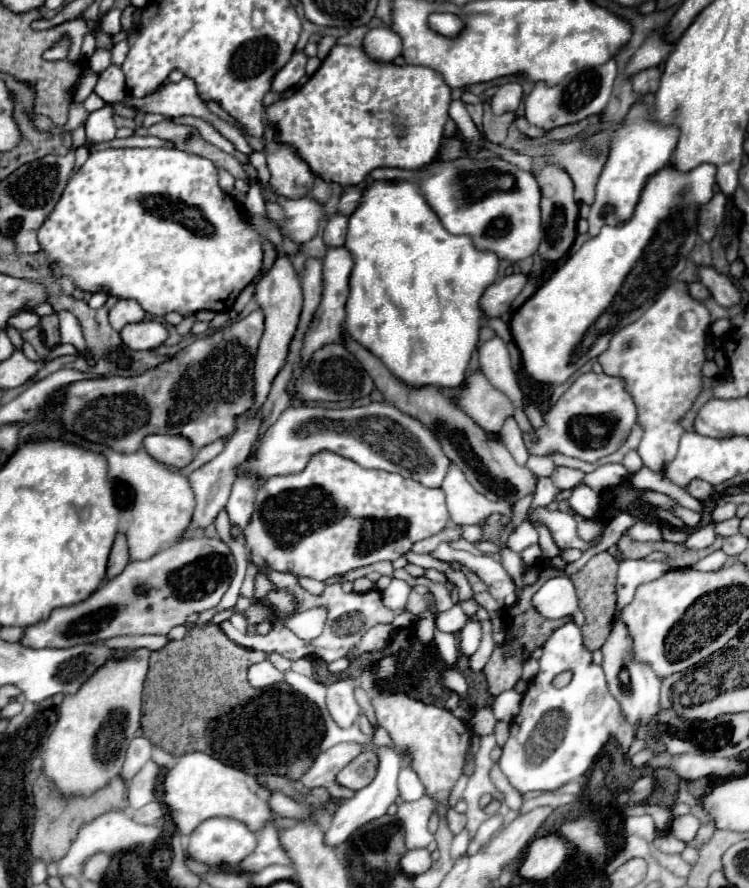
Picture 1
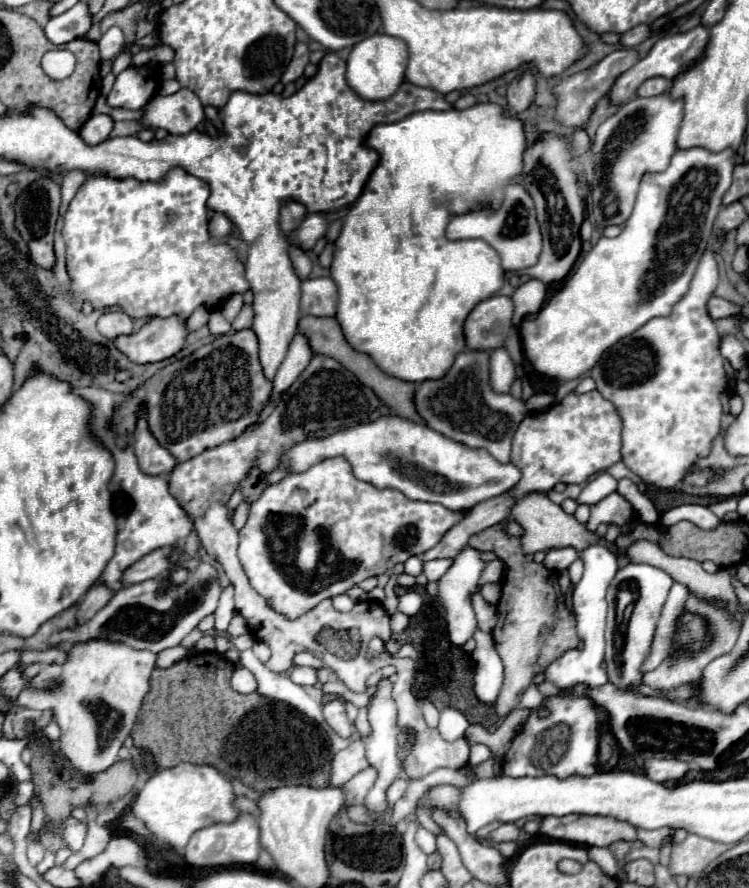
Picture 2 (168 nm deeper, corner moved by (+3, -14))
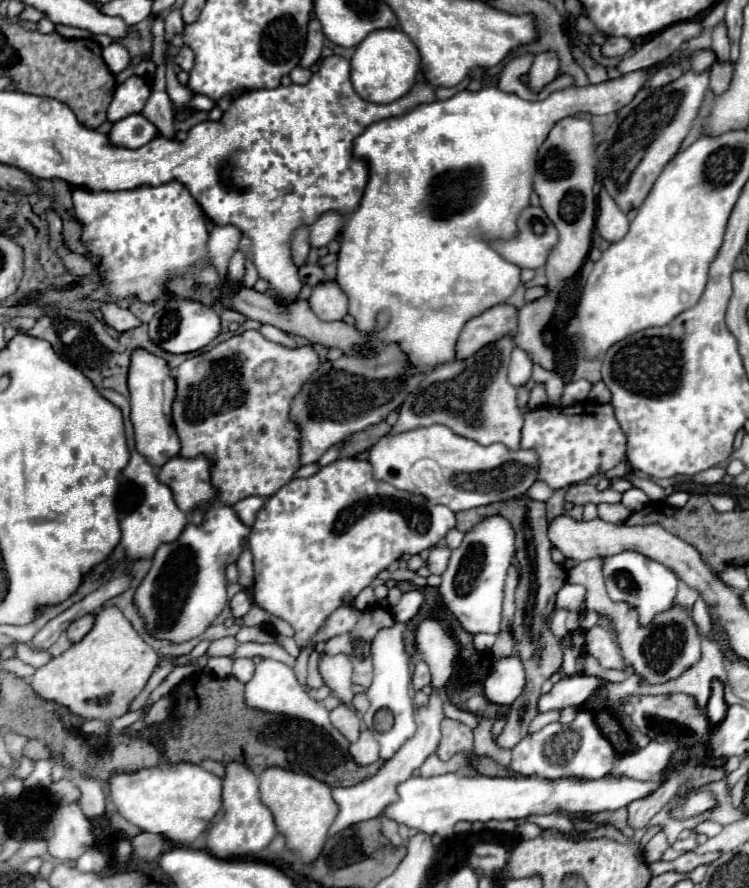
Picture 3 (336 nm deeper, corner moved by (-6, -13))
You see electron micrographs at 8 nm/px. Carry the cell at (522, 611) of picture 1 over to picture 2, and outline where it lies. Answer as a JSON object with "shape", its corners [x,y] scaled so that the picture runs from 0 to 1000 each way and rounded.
{"shape":[[[670,590],[649,595],[646,599],[630,604],[625,615],[636,619],[657,619],[676,633],[678,642],[670,655],[670,673],[662,682],[665,703],[657,709],[662,734],[673,748],[673,770],[660,797],[665,806],[676,806],[689,797],[697,779],[710,770],[710,764],[726,757],[732,745],[742,743],[740,739],[772,725],[769,696],[756,682],[753,669],[745,660],[745,646],[732,642],[726,635],[702,633],[702,626],[694,622],[694,608],[673,604]]]}

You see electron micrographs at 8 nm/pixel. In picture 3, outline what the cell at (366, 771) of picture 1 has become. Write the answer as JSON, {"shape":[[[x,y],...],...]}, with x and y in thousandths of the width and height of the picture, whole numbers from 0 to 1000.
{"shape":[[[356,864],[346,873],[346,891],[348,902],[362,911],[367,920],[370,936],[383,943],[386,961],[405,972],[421,970],[434,952],[437,936],[450,918],[450,904],[445,904],[442,886],[437,882],[429,882],[426,877],[418,877],[415,873],[402,873],[378,864]]]}

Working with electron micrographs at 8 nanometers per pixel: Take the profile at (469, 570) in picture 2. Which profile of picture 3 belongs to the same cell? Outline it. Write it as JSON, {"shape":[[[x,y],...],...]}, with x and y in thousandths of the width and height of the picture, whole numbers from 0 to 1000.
{"shape":[[[669,580],[645,582],[629,598],[621,600],[615,614],[605,618],[599,636],[589,648],[586,668],[597,686],[629,715],[666,713],[674,650],[677,641],[682,639],[685,625],[688,625],[688,598],[682,589]]]}

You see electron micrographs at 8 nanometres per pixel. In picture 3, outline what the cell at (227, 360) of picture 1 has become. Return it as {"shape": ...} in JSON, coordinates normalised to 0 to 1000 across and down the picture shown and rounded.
{"shape":[[[327,373],[324,377],[314,377],[303,384],[298,384],[295,389],[284,391],[282,395],[276,398],[266,398],[255,404],[250,404],[247,409],[242,409],[236,416],[234,416],[234,427],[236,427],[236,447],[234,447],[234,454],[231,454],[231,476],[234,476],[234,483],[242,492],[242,515],[276,515],[279,519],[284,519],[282,524],[282,546],[287,548],[290,553],[290,562],[298,566],[298,569],[314,569],[316,564],[327,562],[327,560],[335,560],[335,557],[346,557],[346,560],[362,560],[367,557],[381,544],[386,544],[394,535],[394,530],[399,528],[399,483],[397,479],[389,474],[386,470],[386,463],[389,463],[389,452],[391,447],[397,445],[397,440],[407,434],[407,429],[418,422],[418,418],[423,418],[423,413],[429,411],[429,404],[426,400],[413,391],[399,391],[399,393],[386,393],[386,391],[378,391],[378,389],[370,389],[370,386],[362,386],[356,384],[346,373]]]}

